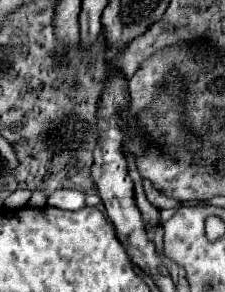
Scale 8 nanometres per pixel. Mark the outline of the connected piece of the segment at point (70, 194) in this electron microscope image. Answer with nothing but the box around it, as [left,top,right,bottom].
[49,189,85,211]

